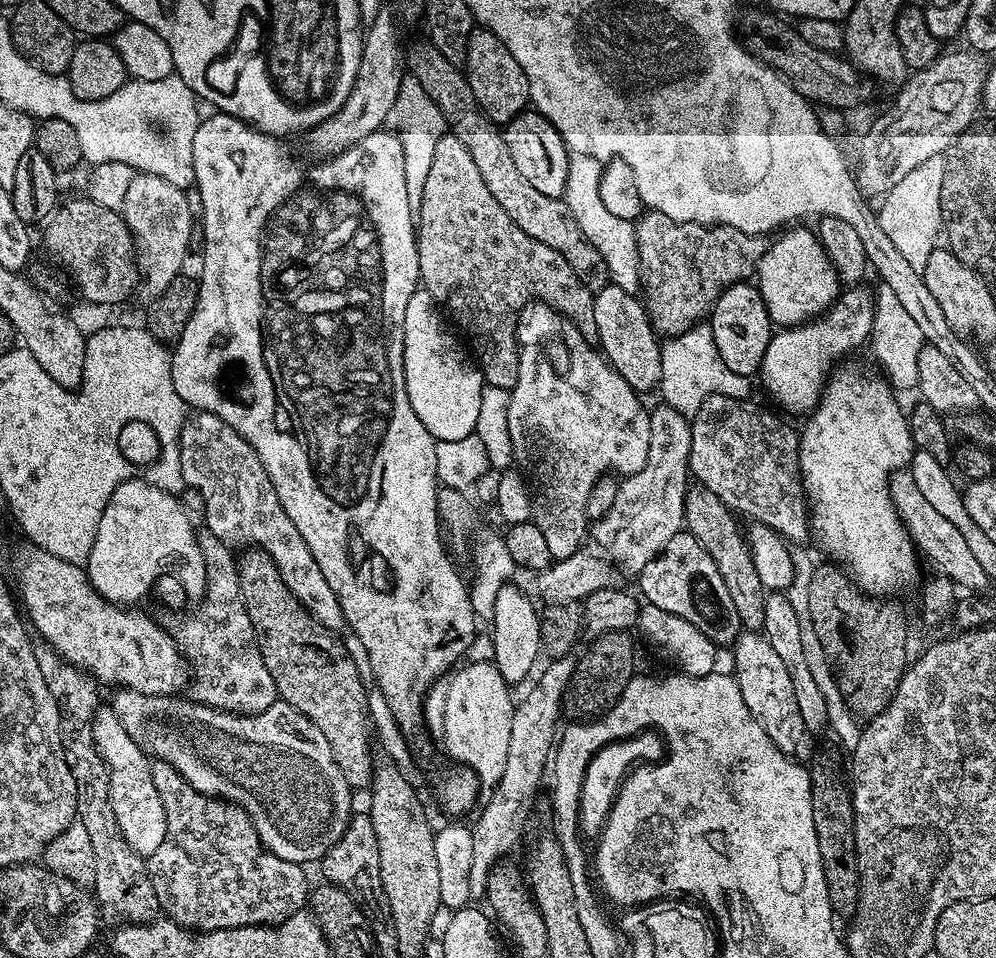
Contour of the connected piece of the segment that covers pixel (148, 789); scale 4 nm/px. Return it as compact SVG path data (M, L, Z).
M104 706L92 719L96 749L108 767L108 801L114 806L114 818L118 818L118 830L122 830L122 838L130 842L130 850L138 855L148 857L162 846L162 838L166 838L166 810L162 810L162 798L158 798L158 786L154 786L152 773L153 761L147 752L140 748L130 734L118 722L111 707Z

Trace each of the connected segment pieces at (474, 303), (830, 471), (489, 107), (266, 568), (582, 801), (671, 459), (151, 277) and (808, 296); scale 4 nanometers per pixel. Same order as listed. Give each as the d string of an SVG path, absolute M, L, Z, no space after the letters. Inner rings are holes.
M451 134L441 136L438 146L434 146L434 162L430 162L430 174L426 174L426 186L418 205L416 249L420 284L436 299L437 305L447 313L450 320L452 315L451 323L461 333L464 331L468 335L471 355L484 376L485 385L511 389L518 359L518 348L514 343L518 313L533 299L532 295L536 295L535 299L539 303L555 308L565 321L573 320L580 331L577 333L583 339L589 342L596 340L592 305L594 293L580 281L578 274L574 274L570 262L566 262L558 250L542 246L542 242L530 238L526 230L518 230L518 226L510 222L510 214L498 206L486 182L482 182L482 173L478 166L474 166L470 150L466 150L466 146L462 146L462 142L458 142L458 138Z
M844 368L839 372L839 370L833 371L831 373L830 379L827 381L827 384L824 385L824 390L820 396L820 400L816 404L816 408L813 409L810 415L807 417L808 420L804 424L804 432L803 428L802 431L799 433L800 437L800 479L804 481L804 495L807 496L808 502L810 505L810 528L811 531L814 533L814 540L816 536L816 540L820 543L820 548L822 551L825 552L827 559L829 561L835 562L839 567L843 568L845 572L848 573L849 576L852 577L852 583L857 584L861 590L868 593L869 596L874 596L877 598L884 598L887 597L889 594L896 594L892 592L900 592L903 590L907 584L912 584L916 580L916 575L919 574L920 568L916 565L916 556L918 560L918 549L916 545L912 541L912 536L906 530L906 526L900 520L900 516L896 513L896 507L894 506L894 502L892 501L892 489L890 487L890 481L893 475L901 470L907 469L912 462L912 453L914 451L914 445L912 442L912 435L910 434L910 426L908 425L908 417L906 415L905 409L900 409L900 404L896 401L897 393L894 391L891 384L888 382L887 379L883 375L877 374L878 376L867 376L864 372L855 372L852 368Z
M473 27L462 68L467 75L470 90L474 90L478 106L493 124L509 124L519 112L529 107L528 83L526 74L522 74L522 66L518 66L514 54L502 46L502 42L489 28Z
M253 547L245 551L238 560L240 574L240 593L246 606L246 614L252 623L256 635L256 645L260 647L262 662L266 662L266 670L274 678L276 695L286 701L294 710L302 713L307 720L322 732L322 738L330 744L334 754L334 762L338 762L338 770L346 778L353 790L367 789L372 782L374 759L372 760L372 740L374 744L374 728L368 714L369 689L364 688L364 680L356 669L356 664L344 653L344 648L335 640L333 633L312 619L294 598L294 594L282 582L282 574L278 574L278 566L261 548Z
M645 730L630 737L618 738L602 747L592 756L585 770L583 786L579 795L577 831L588 840L594 840L602 833L607 820L606 809L616 794L619 779L625 771L636 764L659 763L665 757L666 744L663 737L654 730Z
M653 407L650 412L650 454L646 454L646 466L642 466L638 474L619 481L614 506L590 528L593 542L601 548L599 551L609 561L616 560L622 571L632 574L640 573L646 562L653 560L666 542L684 528L684 495L690 487L688 459L692 453L692 425L683 411L659 407Z
M143 174L135 175L126 193L122 219L132 235L134 260L142 269L142 292L144 288L148 298L162 294L176 276L185 271L184 259L192 244L192 204L188 195L185 189L171 182Z
M792 226L780 234L785 236L777 235L776 244L775 240L769 243L756 268L754 280L764 299L768 317L773 325L781 329L792 328L820 317L838 300L842 292L842 281L825 254L819 236L811 227L804 227L808 226Z

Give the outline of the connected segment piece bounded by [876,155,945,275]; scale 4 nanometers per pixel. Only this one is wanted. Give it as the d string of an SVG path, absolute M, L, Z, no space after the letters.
M940 155L926 158L926 162L922 162L918 169L906 174L901 182L887 193L881 201L881 208L876 212L879 225L889 237L890 242L920 275L923 275L926 262L929 261L933 249L937 247L939 241L937 238L940 238L943 229L940 200L944 161L945 159Z

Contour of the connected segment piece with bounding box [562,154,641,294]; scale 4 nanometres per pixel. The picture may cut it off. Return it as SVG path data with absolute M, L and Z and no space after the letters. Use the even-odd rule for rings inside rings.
M572 154L568 158L566 170L566 190L563 202L570 210L574 222L586 234L590 246L602 254L606 262L608 279L611 283L622 286L622 290L636 294L640 287L640 259L638 258L638 242L636 241L636 226L626 216L615 216L606 210L600 193L601 161L590 158L586 154Z

